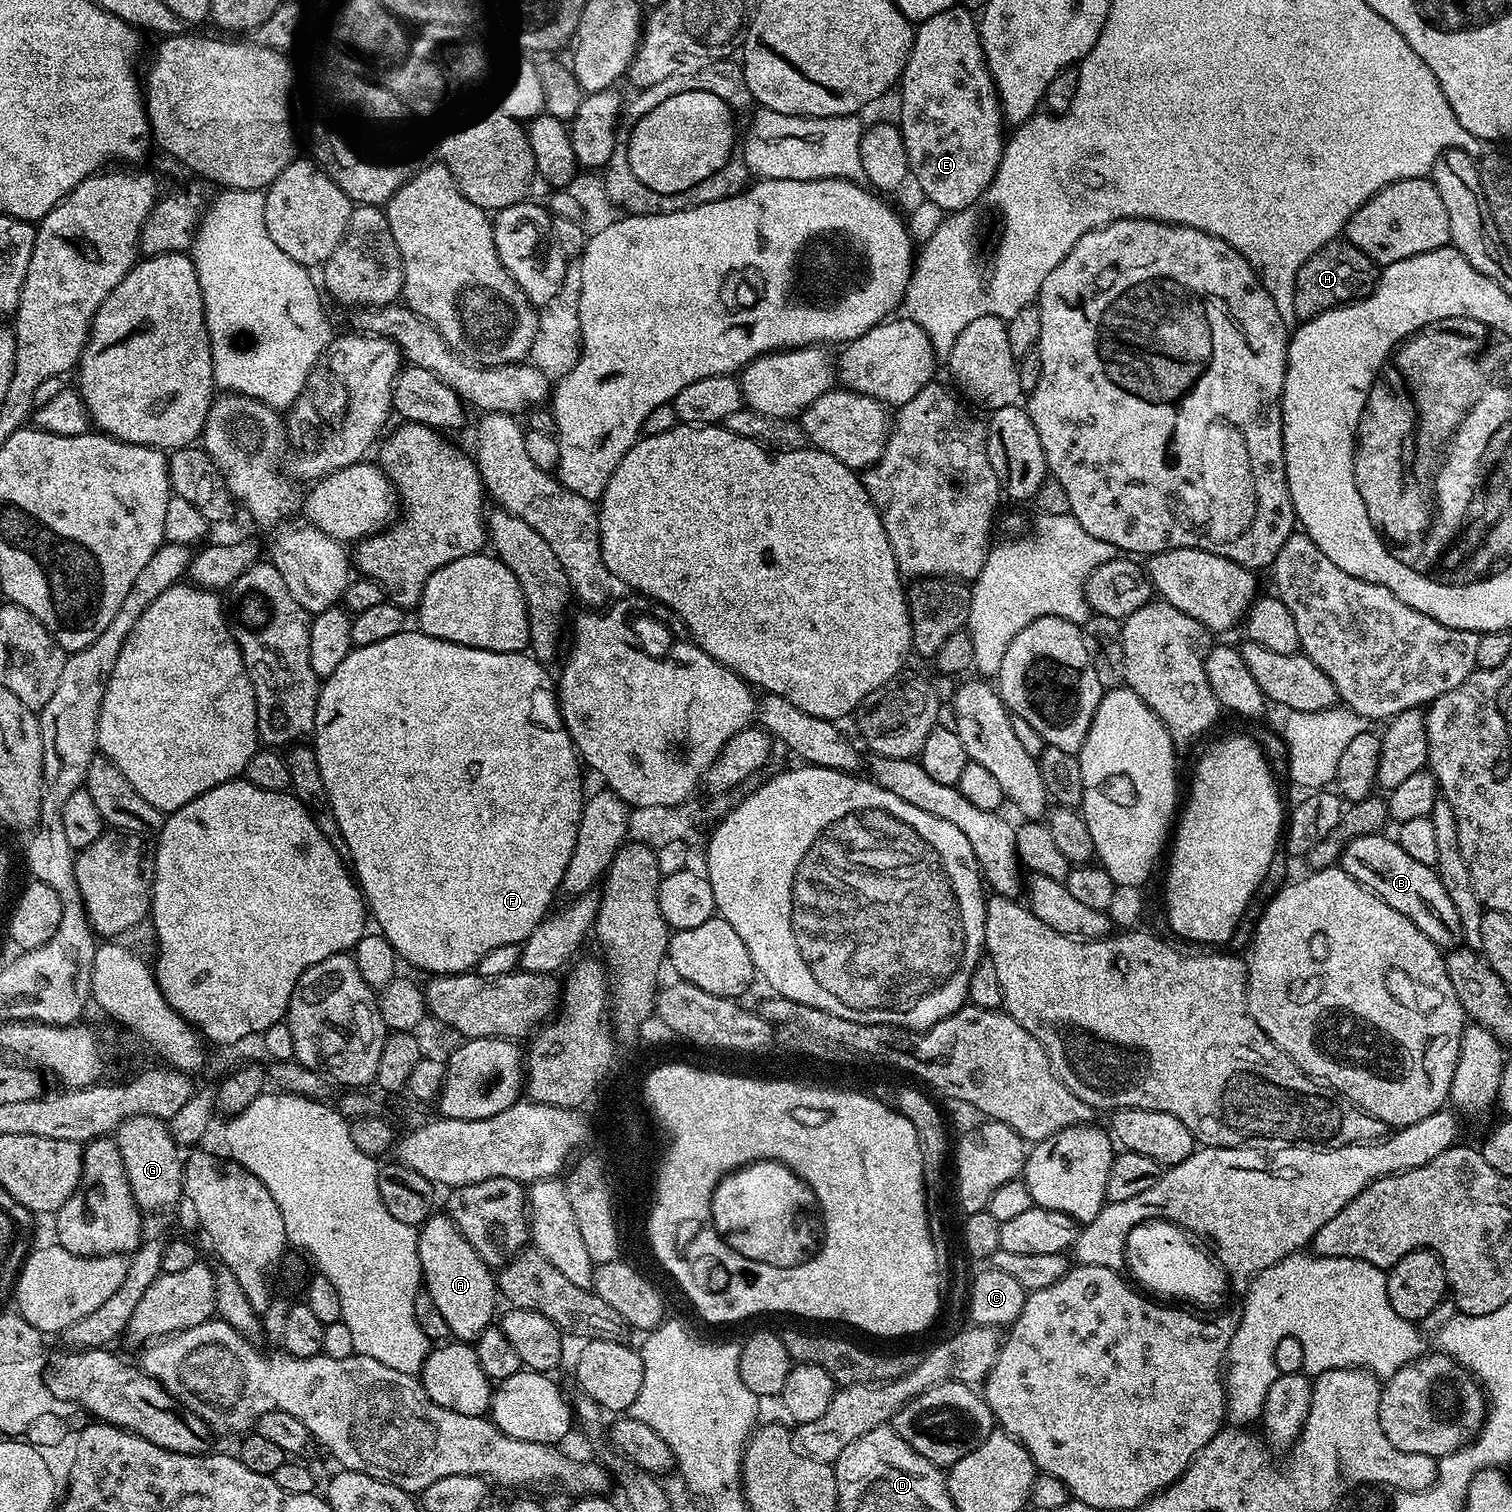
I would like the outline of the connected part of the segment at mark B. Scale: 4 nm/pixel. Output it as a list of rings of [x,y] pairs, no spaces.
[[[1391,835],[1354,838],[1342,850],[1338,867],[1350,874],[1354,882],[1382,898],[1386,906],[1394,906],[1398,914],[1410,918],[1410,922],[1414,922],[1414,926],[1418,926],[1418,930],[1422,930],[1422,934],[1426,934],[1426,938],[1430,938],[1430,942],[1440,949],[1451,950],[1464,944],[1462,924],[1458,922],[1454,902],[1450,902],[1446,886],[1442,886],[1435,867],[1418,862],[1418,858],[1410,858],[1410,854],[1406,854],[1406,850],[1402,850],[1402,846]]]

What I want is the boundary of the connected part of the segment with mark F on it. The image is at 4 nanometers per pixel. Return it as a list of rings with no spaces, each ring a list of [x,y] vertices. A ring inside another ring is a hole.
[[[405,630],[394,634],[394,638],[385,638],[382,642],[374,642],[374,646],[353,647],[351,654],[321,683],[320,697],[316,707],[316,727],[314,729],[314,747],[316,749],[316,761],[318,770],[322,770],[322,782],[326,782],[326,794],[330,798],[330,806],[334,810],[334,818],[338,818],[338,826],[341,828],[342,838],[348,847],[347,859],[350,861],[351,871],[354,879],[360,885],[361,893],[366,901],[367,911],[376,919],[379,931],[394,946],[397,957],[408,964],[413,964],[416,968],[421,968],[427,974],[438,976],[452,976],[455,972],[471,972],[475,969],[477,962],[494,946],[506,946],[507,944],[520,944],[525,941],[533,930],[540,924],[540,921],[549,915],[548,907],[552,904],[556,892],[561,891],[560,883],[566,874],[566,866],[570,866],[570,854],[574,854],[574,842],[578,838],[578,822],[584,809],[586,791],[584,784],[580,781],[580,768],[582,761],[576,751],[570,734],[564,728],[564,719],[560,716],[560,702],[557,696],[558,688],[554,683],[554,676],[547,672],[545,665],[537,660],[535,656],[527,651],[522,652],[495,652],[494,650],[482,650],[481,648],[471,648],[462,646],[454,642],[439,640],[433,636],[428,636],[419,630]]]

